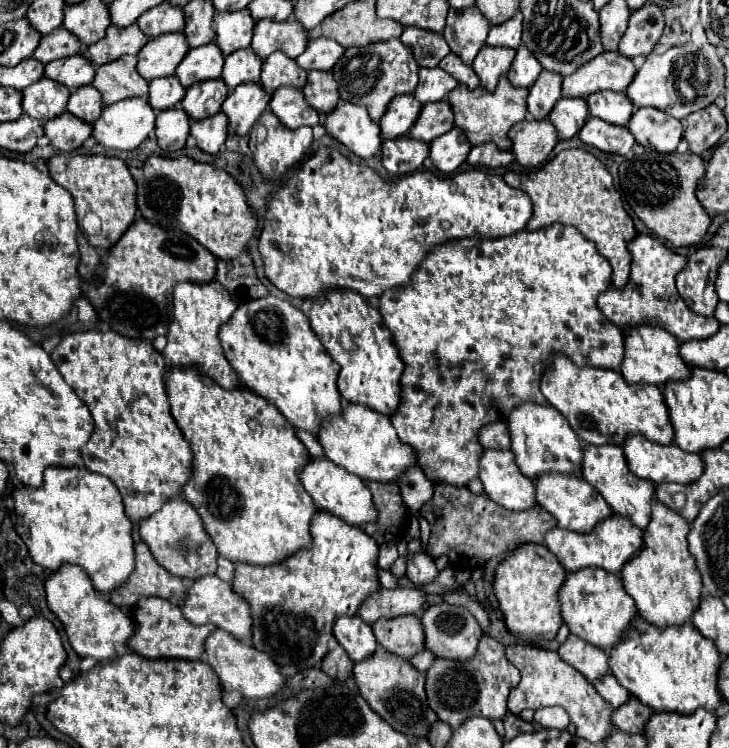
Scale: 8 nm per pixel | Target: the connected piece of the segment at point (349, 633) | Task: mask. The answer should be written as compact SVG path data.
M357 615L337 617L333 625L333 635L339 641L339 645L347 651L351 661L367 659L377 649L371 627L363 623L363 619L359 619Z

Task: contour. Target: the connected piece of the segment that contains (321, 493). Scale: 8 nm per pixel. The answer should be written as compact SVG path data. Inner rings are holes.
M311 457L307 461L307 465L299 471L299 481L303 483L305 491L313 497L313 503L325 511L329 511L331 515L353 523L353 525L365 525L367 521L375 521L375 507L371 501L371 493L367 489L367 485L357 477L351 475L347 471L343 471L341 467L335 467L335 463L331 463L325 457Z

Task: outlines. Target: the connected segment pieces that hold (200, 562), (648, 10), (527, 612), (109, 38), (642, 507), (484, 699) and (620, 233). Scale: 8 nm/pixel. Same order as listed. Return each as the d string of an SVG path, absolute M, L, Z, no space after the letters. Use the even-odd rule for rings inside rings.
M175 495L159 511L139 521L139 535L149 545L155 561L171 575L199 579L203 575L213 575L217 569L217 549L203 529L199 513L181 495Z
M645 3L635 9L629 17L629 27L619 41L619 53L627 57L649 55L657 45L665 27L665 17L661 7L653 3Z
M525 543L511 555L499 561L493 577L493 593L499 601L499 611L505 617L505 625L511 633L519 633L525 639L555 639L555 633L563 619L559 617L557 591L565 579L563 567L545 545Z
M137 23L129 27L111 25L107 29L107 35L99 43L93 43L85 55L95 67L99 67L103 63L119 59L121 55L137 55L147 41L149 37L139 29Z
M585 445L581 459L581 475L603 495L613 513L631 519L639 529L647 527L651 519L651 507L655 501L655 485L631 475L631 471L627 469L627 461L623 459L623 449L619 445Z
M487 635L481 637L477 653L471 659L435 659L435 663L425 671L425 693L435 715L449 723L453 729L463 723L463 719L483 715L491 721L503 719L507 715L507 697L519 683L519 671L507 663L503 655L503 645Z
M567 149L561 151L555 159L543 167L529 171L521 181L521 189L533 201L533 215L527 221L527 229L543 229L551 223L563 223L577 227L589 241L595 243L597 251L609 261L613 273L613 287L625 287L629 281L631 257L627 243L635 237L635 227L627 211L623 209L621 195L613 187L613 179L603 163L585 149Z

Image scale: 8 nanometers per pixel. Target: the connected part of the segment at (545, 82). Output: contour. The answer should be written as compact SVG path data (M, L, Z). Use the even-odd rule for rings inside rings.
M543 69L539 79L529 87L527 109L533 119L547 119L553 105L561 99L561 81L559 73Z

